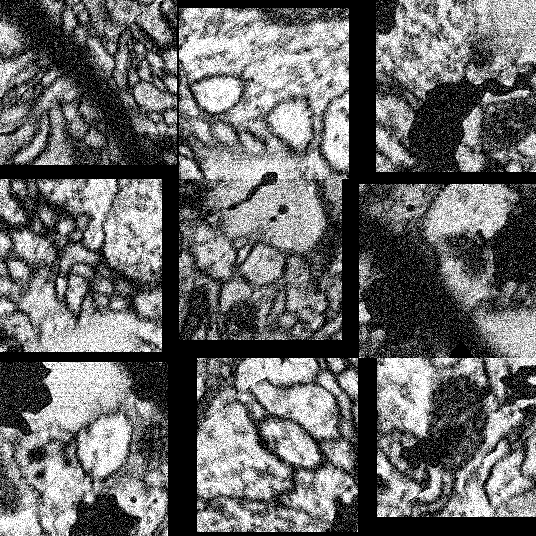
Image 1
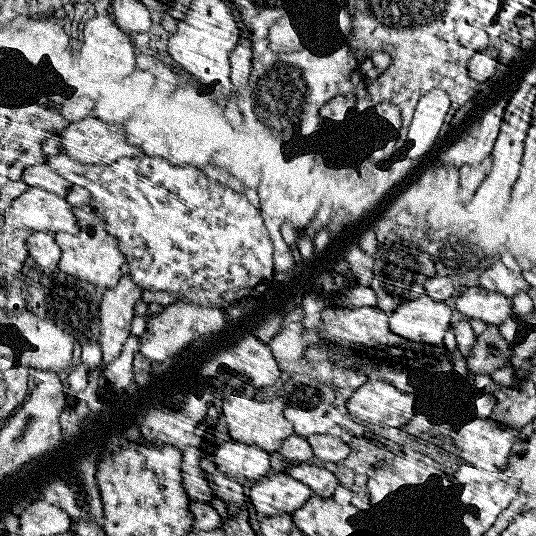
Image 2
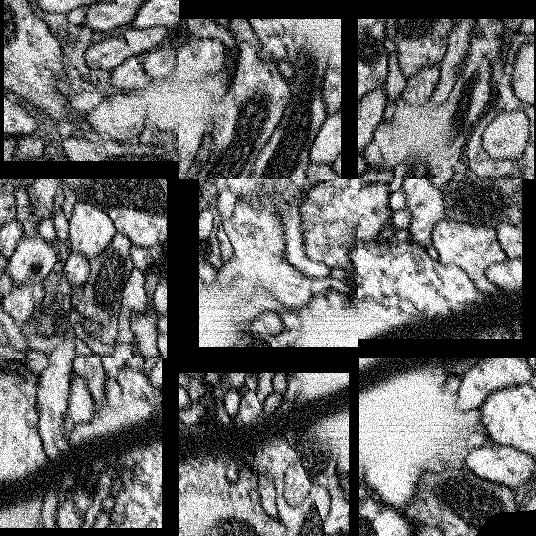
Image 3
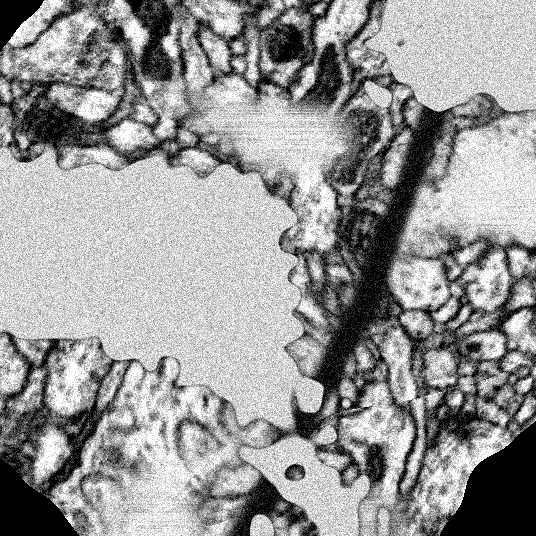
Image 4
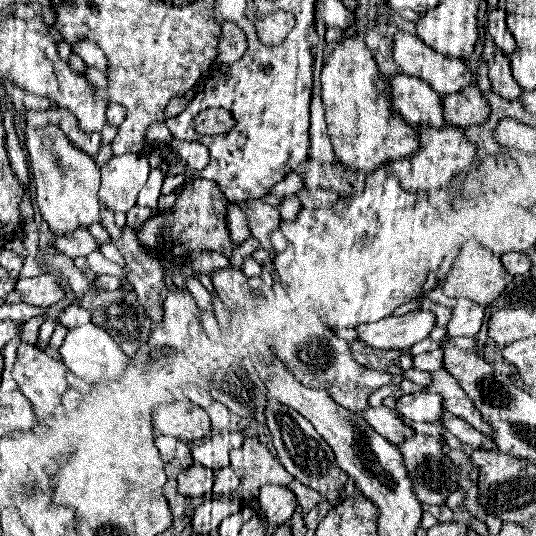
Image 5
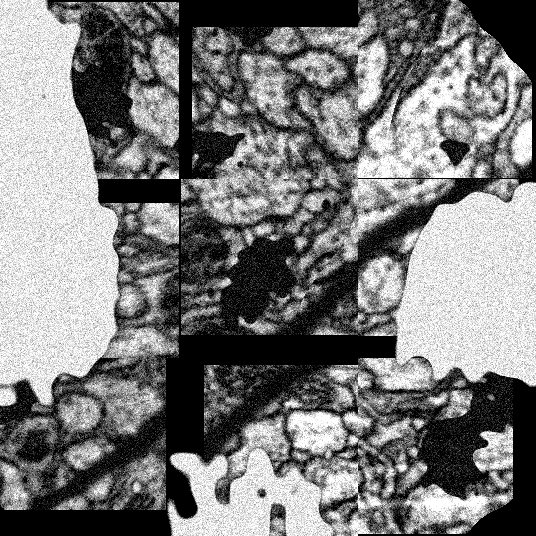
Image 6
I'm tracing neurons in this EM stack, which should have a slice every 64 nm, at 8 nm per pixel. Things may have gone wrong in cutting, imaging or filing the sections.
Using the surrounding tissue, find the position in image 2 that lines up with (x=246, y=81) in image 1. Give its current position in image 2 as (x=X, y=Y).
(x=459, y=63)

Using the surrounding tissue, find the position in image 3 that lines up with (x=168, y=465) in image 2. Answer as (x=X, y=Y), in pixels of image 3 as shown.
(x=264, y=45)

